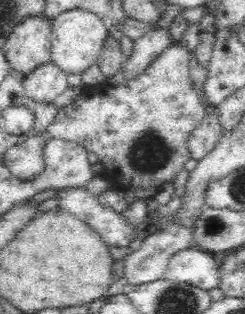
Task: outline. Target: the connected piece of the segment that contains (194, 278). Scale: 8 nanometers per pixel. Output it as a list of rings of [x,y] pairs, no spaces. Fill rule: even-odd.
[[[197,246],[183,248],[169,259],[163,279],[213,290],[220,283],[218,256]]]

